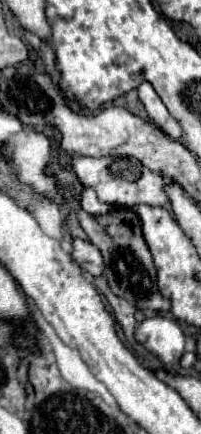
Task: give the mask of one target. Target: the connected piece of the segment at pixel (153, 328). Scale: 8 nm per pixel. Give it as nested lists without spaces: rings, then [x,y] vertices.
[[[161,315],[143,319],[135,329],[135,337],[163,363],[177,361],[185,353],[185,335],[175,319],[167,319]]]

